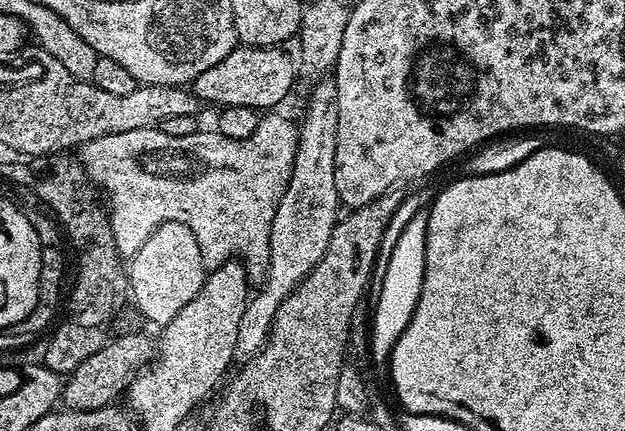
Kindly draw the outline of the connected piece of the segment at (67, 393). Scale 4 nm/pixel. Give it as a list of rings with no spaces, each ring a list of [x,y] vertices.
[[[126,333],[115,341],[107,340],[96,355],[88,355],[76,371],[65,378],[61,400],[66,409],[104,409],[115,404],[123,396],[126,386],[139,369],[151,360],[152,341],[142,333]]]

